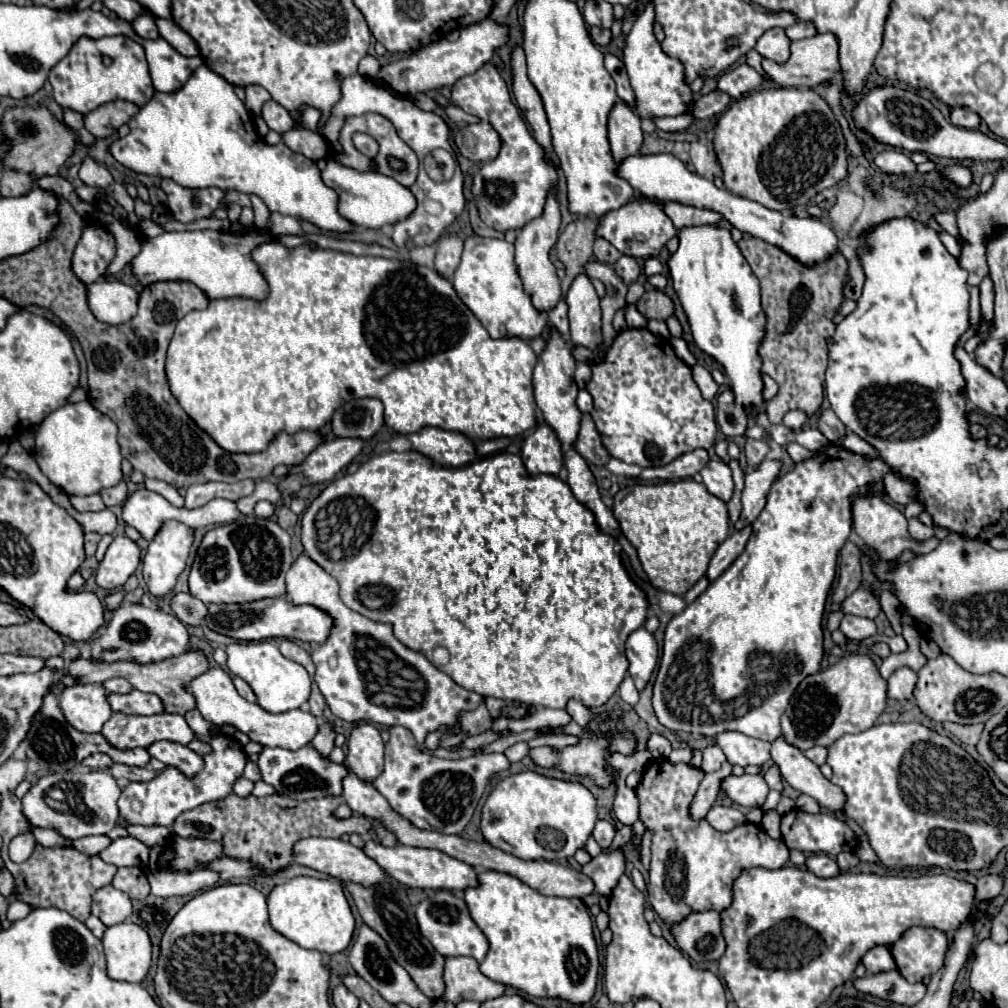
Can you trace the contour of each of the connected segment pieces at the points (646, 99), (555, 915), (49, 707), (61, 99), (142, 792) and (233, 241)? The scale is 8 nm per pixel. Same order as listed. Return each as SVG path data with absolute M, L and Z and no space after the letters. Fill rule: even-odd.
M650 3L644 9L644 13L640 13L640 17L636 19L630 35L626 37L626 49L624 49L624 65L630 75L630 85L636 93L636 113L646 119L682 115L686 113L692 101L692 91L684 81L684 67L680 61L668 57L660 49L660 43L656 41L652 27L654 27L654 7Z
M482 871L478 881L478 887L464 891L464 901L474 923L490 941L480 971L530 997L560 997L568 1003L590 1001L600 961L592 919L582 899L542 895L518 877L500 871Z
M50 691L44 695L42 707L38 709L36 717L32 719L32 725L24 737L24 741L18 747L18 753L24 755L30 761L36 761L42 767L50 767L52 771L64 771L64 769L74 769L84 757L88 757L90 753L106 753L114 763L122 763L122 765L134 765L134 767L144 767L150 761L150 755L146 749L130 749L130 751L120 751L114 749L112 745L106 743L106 739L100 733L80 733L78 729L74 729L72 725L68 725L68 721L64 719L64 715L60 713L58 707L58 693Z
M124 35L100 39L80 37L80 41L72 45L70 53L58 65L52 67L48 81L52 85L54 101L62 109L72 109L82 115L116 99L132 101L142 107L154 95L154 85L144 57L144 47ZM104 57L110 57L112 63L104 65Z
M190 709L186 715L188 725L194 729L196 737L202 741L208 741L212 745L212 753L204 755L204 763L206 767L192 779L184 777L180 771L176 771L174 767L166 767L158 777L154 777L148 783L128 783L122 789L122 795L118 799L118 809L120 809L120 819L124 819L126 823L132 825L164 825L168 829L172 829L172 821L176 821L176 817L184 811L190 811L202 803L210 803L214 799L224 799L226 795L232 793L232 785L238 777L242 777L244 773L244 765L246 765L246 755L242 751L242 747L224 735L212 737L210 735L210 727L212 723L204 721L202 715L196 709Z
M212 229L164 231L154 239L144 239L142 251L132 261L132 271L142 285L152 285L156 281L186 281L200 287L208 299L244 297L262 301L268 297L268 283L252 259L252 251L268 241L272 241L272 237L256 229L238 235Z

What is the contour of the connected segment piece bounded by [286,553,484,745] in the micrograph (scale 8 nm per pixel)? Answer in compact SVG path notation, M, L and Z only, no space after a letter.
M304 553L288 571L286 587L292 605L312 605L332 617L328 639L314 645L310 655L316 665L314 681L330 711L342 721L374 723L384 727L402 725L412 731L418 745L422 745L426 735L438 731L442 725L452 735L460 733L460 715L482 703L482 695L456 685L422 653L404 647L394 637L388 623L372 621L348 609L338 597L336 579Z

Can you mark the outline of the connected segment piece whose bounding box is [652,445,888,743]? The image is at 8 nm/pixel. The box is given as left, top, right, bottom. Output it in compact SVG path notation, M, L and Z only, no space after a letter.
M828 445L816 457L812 457L804 463L796 463L794 469L790 469L788 473L784 473L780 479L776 479L772 483L772 487L768 491L768 497L766 497L766 505L764 505L760 517L752 523L752 535L750 535L742 555L716 581L712 581L708 585L708 589L694 603L690 603L682 613L674 615L672 621L668 623L668 627L666 627L664 651L662 651L662 657L660 657L658 675L656 675L656 681L654 681L654 695L652 695L654 713L664 727L668 727L670 731L700 733L700 735L706 735L706 737L714 737L714 735L724 733L724 731L740 731L744 735L764 739L764 741L770 741L770 743L776 741L776 737L782 735L780 733L780 717L786 711L790 697L794 695L800 681L804 681L804 677L820 671L820 663L822 663L822 657L824 657L822 617L824 617L824 607L826 607L830 587L832 587L834 577L836 577L836 559L838 559L838 553L840 553L842 545L846 543L846 539L850 535L850 527L852 527L850 495L854 495L854 493L868 495L868 491L878 493L882 489L884 473L888 473L888 465L882 459L866 459L866 457L856 455L856 453L850 453L844 447Z

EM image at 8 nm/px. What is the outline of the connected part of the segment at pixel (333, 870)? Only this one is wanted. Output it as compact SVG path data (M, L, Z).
M322 837L300 839L300 841L296 841L292 853L294 853L298 865L312 867L316 871L328 873L328 875L344 879L344 881L354 881L360 885L376 885L386 879L386 873L382 871L380 865L376 865L360 847L354 847L352 843L342 841L342 839L322 839Z

